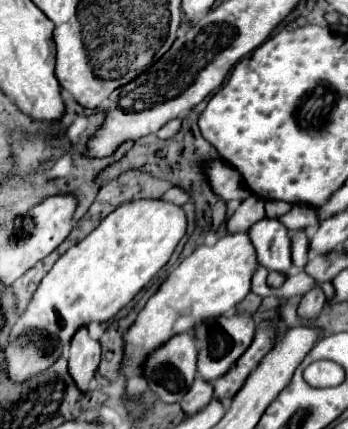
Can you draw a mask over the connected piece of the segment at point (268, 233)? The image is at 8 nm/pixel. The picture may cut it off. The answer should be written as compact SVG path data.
M262 219L252 225L250 241L256 249L256 257L262 267L270 271L280 271L290 275L292 259L290 259L290 239L288 229L278 219Z

